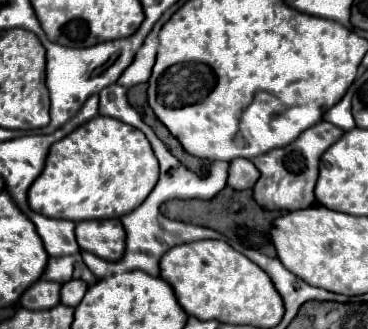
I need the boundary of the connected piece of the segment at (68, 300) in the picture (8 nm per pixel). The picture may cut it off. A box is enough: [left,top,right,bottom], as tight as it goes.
[61,280,87,306]

